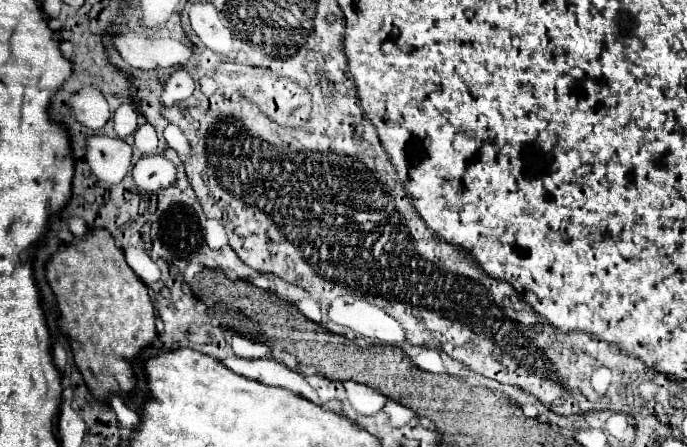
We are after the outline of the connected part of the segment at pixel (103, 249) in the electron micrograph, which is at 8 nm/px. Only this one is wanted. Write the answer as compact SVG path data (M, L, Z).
M92 229L86 237L74 237L66 251L50 259L46 271L62 315L60 327L70 337L76 365L92 395L108 405L110 393L122 399L136 393L134 365L142 349L158 335L156 309L148 287L128 267L112 235L104 229Z

